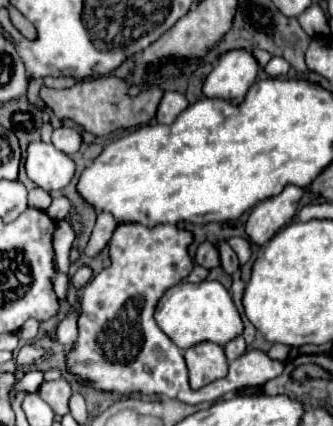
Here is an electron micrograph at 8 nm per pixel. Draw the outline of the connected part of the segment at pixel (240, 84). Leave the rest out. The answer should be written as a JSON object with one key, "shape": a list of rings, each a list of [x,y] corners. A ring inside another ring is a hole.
{"shape":[[[250,50],[226,52],[204,80],[204,96],[240,102],[258,74],[258,60]]]}

